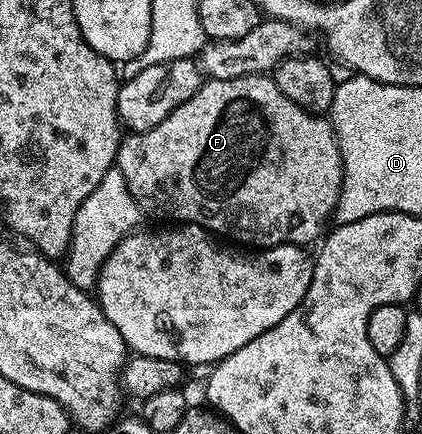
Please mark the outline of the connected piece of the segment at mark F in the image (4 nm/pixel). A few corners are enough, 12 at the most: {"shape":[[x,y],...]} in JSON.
{"shape":[[274,77],[204,81],[115,166],[144,215],[318,243],[335,129]]}

